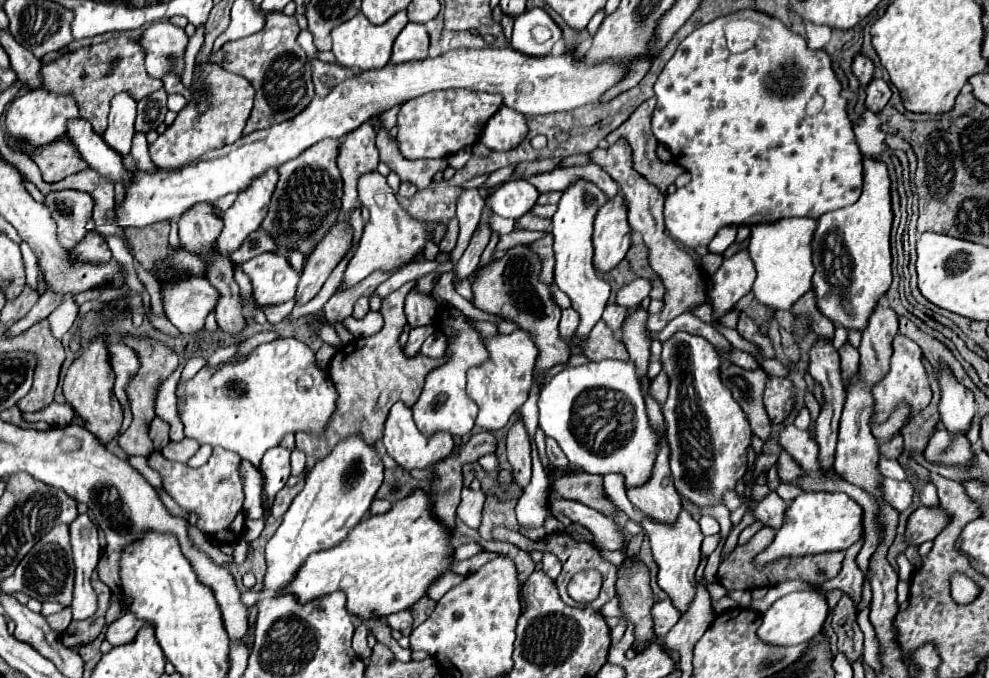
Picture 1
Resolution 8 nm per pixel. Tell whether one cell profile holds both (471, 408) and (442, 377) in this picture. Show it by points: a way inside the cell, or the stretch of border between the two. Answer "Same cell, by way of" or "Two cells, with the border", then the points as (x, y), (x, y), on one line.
Same cell, by way of (452, 387)

